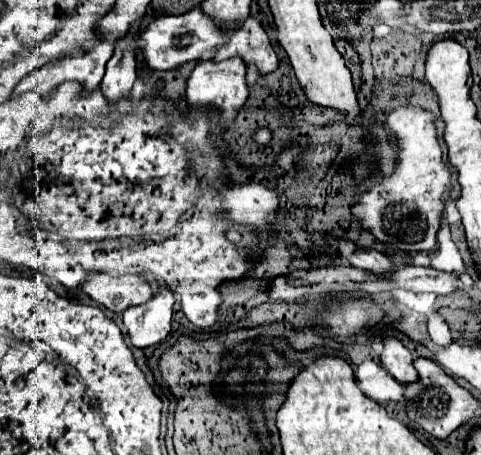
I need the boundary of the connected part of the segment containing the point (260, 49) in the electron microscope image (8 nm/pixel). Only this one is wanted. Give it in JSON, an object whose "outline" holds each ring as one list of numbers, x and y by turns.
{"outline":[[247,17,243,25,229,37,229,41,217,49,213,59,241,57,247,65,255,63,261,73,271,73,279,67,279,59,271,47,271,41,259,19]]}

